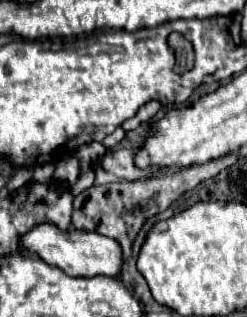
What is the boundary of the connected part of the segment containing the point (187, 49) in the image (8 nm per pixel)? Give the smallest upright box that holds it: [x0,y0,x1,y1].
[167,32,193,72]

